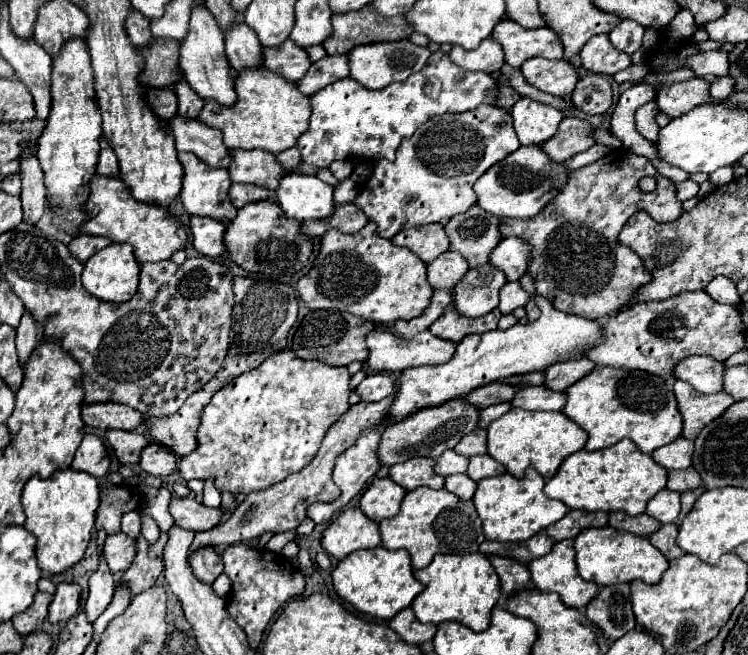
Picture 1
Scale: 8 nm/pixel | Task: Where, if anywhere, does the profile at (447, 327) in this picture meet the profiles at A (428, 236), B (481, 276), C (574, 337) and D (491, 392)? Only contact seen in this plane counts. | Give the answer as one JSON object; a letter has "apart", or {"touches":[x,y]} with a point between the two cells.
{"A":"apart","B":{"touches":[471,317]},"C":{"touches":[477,333]},"D":"apart"}

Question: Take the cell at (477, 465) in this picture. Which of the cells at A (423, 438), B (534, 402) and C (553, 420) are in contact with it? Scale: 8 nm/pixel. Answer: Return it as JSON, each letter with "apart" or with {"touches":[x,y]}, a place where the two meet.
{"A":"apart","B":"apart","C":{"touches":[498,461]}}

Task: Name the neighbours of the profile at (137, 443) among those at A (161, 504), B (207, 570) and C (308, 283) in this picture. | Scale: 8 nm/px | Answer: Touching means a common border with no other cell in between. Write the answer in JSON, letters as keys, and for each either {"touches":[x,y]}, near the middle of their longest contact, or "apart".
{"A":"apart","B":"apart","C":"apart"}

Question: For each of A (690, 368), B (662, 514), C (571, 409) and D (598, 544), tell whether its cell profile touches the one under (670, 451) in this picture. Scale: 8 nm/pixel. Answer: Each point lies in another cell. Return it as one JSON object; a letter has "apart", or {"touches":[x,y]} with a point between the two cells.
{"A":"apart","B":"apart","C":{"touches":[666,444]},"D":"apart"}

